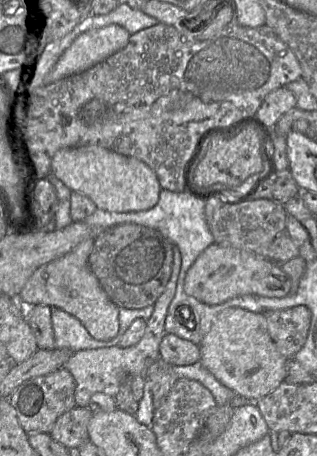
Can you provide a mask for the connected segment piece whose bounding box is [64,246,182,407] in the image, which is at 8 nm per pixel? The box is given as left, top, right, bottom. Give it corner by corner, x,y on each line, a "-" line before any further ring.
177,246
173,247
173,266
171,277
165,287
164,292
154,303
154,311
147,320
147,327
141,340
130,347
121,348
119,346
80,350
74,352
65,364
65,368
74,377
75,402
76,405
87,407
90,404
91,396
95,393
103,393
107,396
115,397
119,392
122,379
126,375
146,375
149,366
160,359
159,345
166,333
165,318
170,303
176,294
177,282
182,265
182,257

